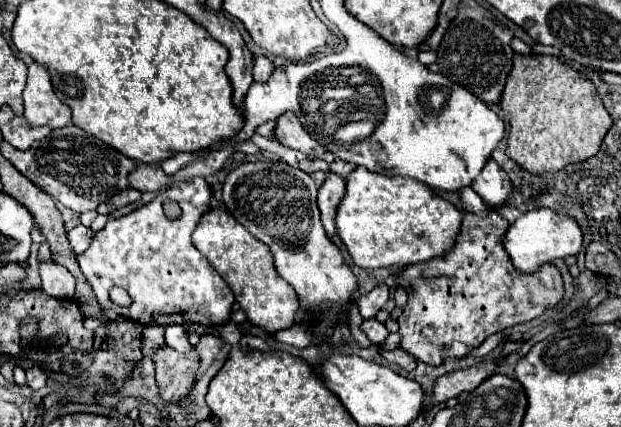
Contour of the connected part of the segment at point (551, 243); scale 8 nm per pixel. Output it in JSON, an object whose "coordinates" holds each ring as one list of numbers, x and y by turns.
{"coordinates":[[540,207,540,209,520,215,508,227,502,245,506,253,510,255,514,269,524,275,532,275,534,271,540,271,540,267,544,267,546,263,554,263,556,259,578,255,578,251,582,249,582,231,572,217,554,213,548,207]]}

